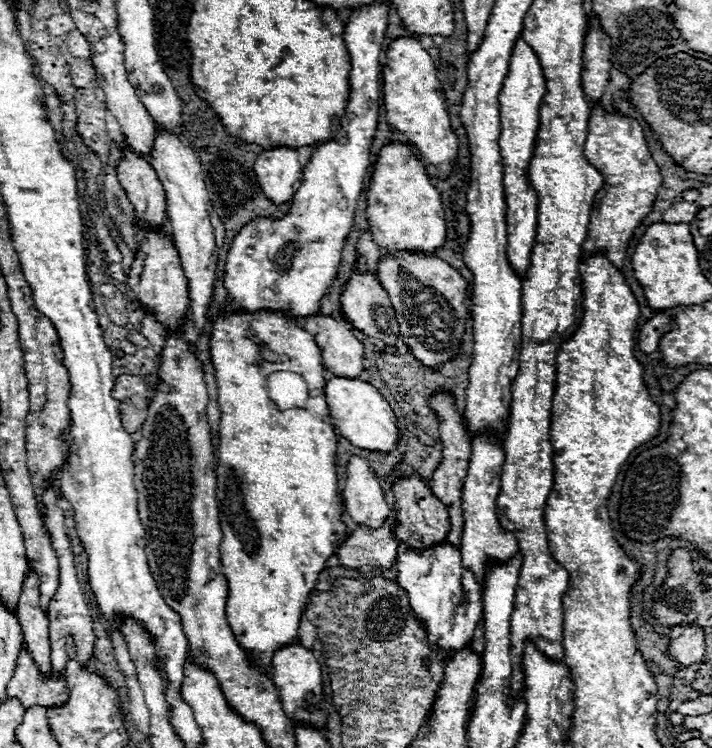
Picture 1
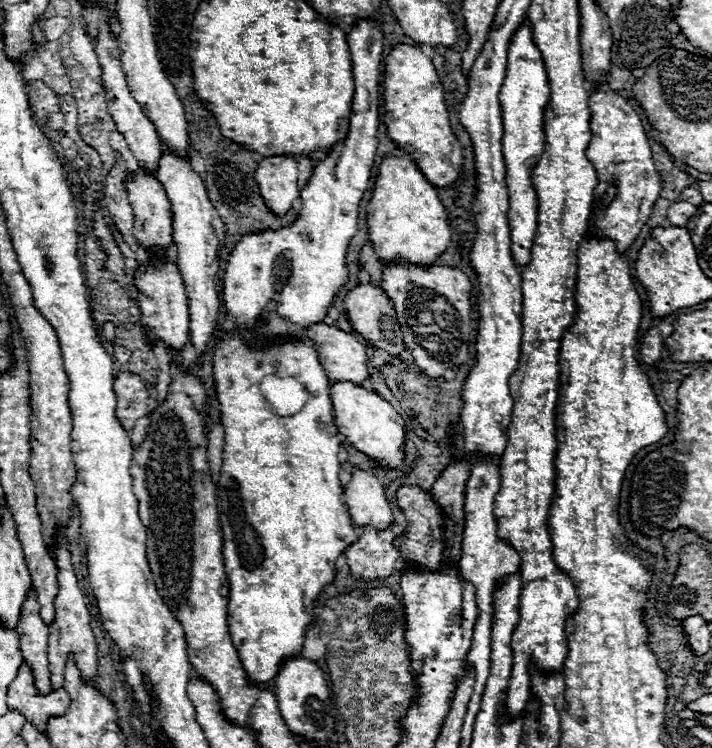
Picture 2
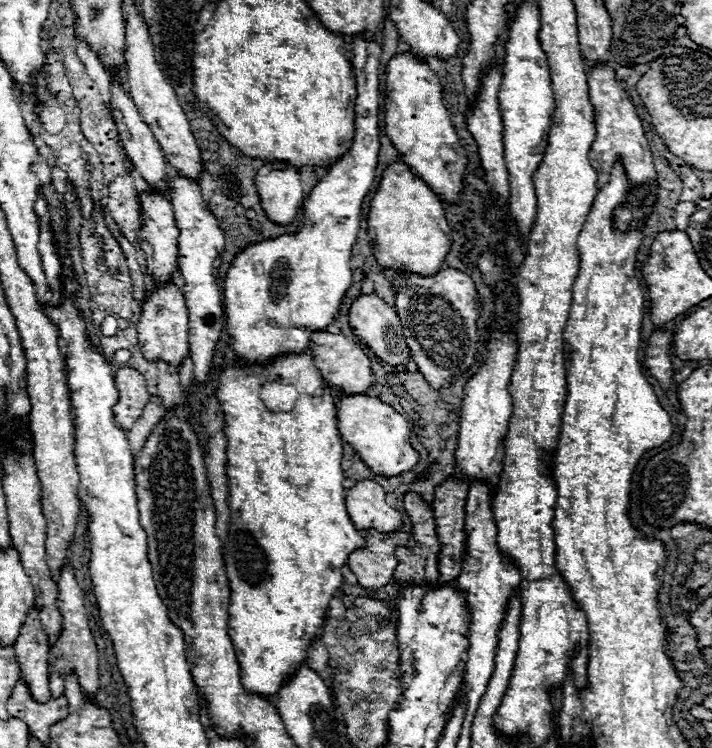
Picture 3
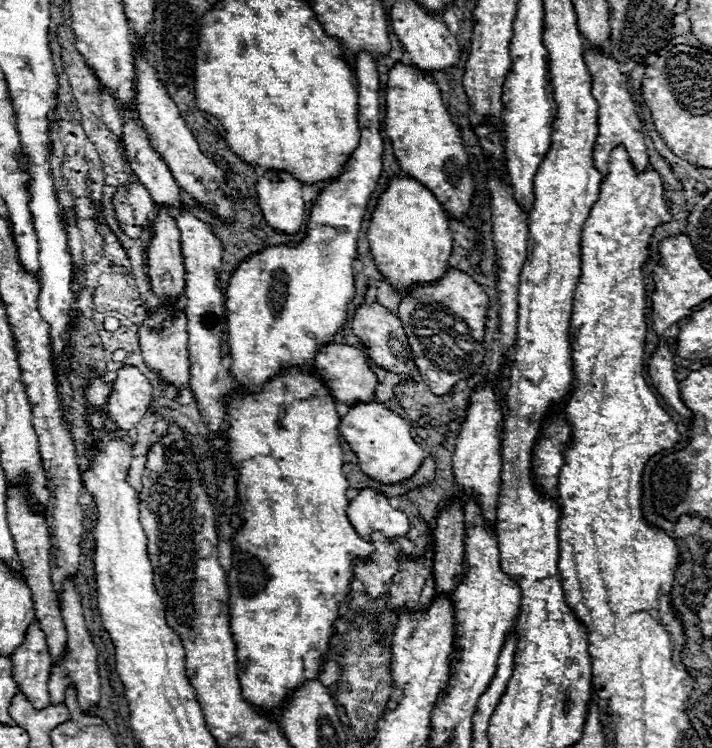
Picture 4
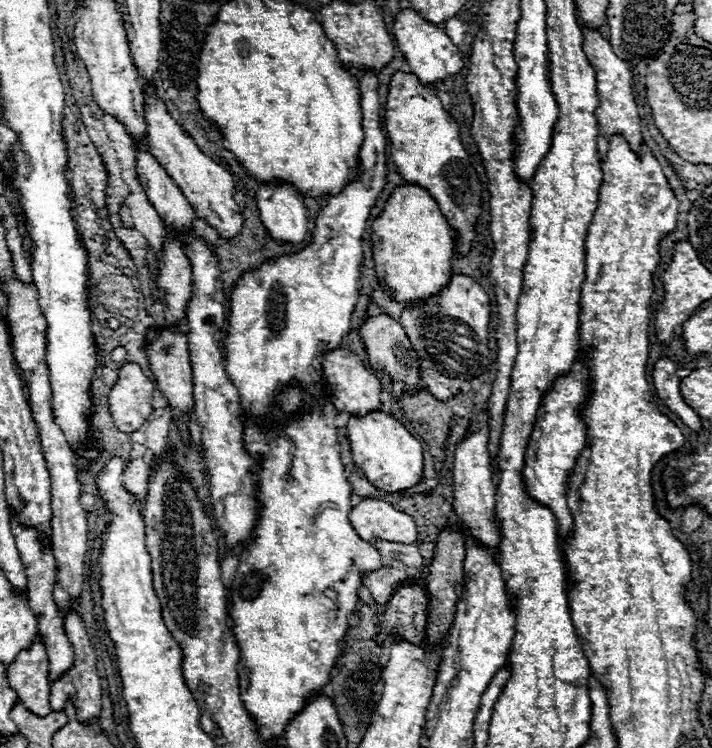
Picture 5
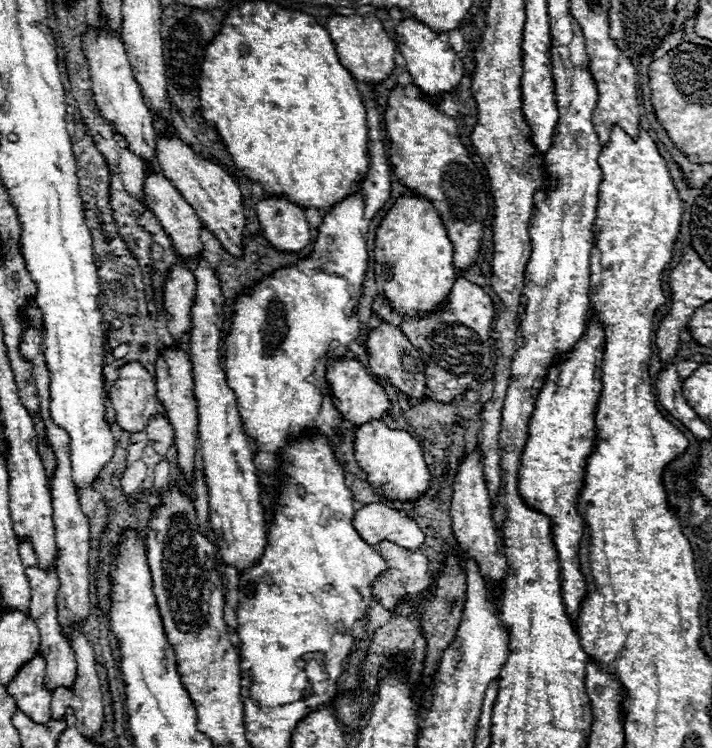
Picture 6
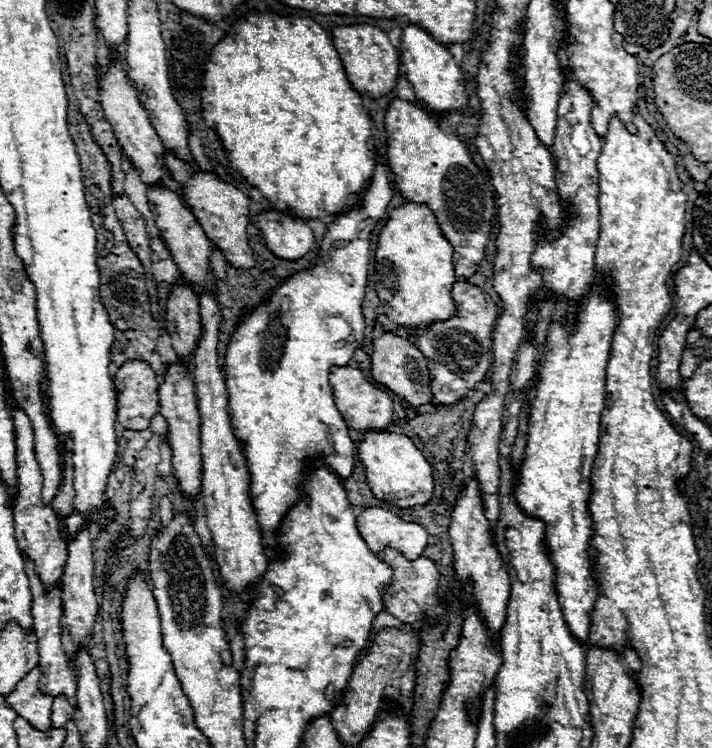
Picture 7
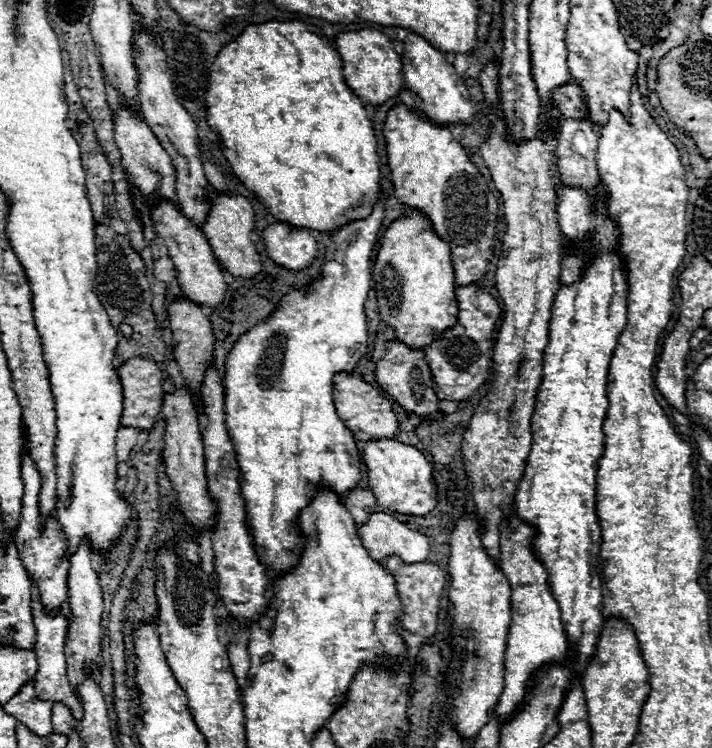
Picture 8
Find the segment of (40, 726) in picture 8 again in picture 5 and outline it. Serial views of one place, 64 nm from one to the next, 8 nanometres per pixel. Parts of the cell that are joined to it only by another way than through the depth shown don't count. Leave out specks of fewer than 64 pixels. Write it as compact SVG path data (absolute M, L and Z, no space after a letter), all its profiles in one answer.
M36 636L32 646L16 656L8 668L8 680L18 692L18 700L32 708L36 716L46 716L50 708L50 680L48 680L48 654L42 638Z

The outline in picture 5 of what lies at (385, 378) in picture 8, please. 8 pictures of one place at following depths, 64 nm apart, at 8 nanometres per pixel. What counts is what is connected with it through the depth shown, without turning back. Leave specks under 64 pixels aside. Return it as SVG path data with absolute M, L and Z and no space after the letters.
M386 314L366 318L364 324L358 328L358 334L364 340L366 354L368 354L368 360L372 364L372 368L376 368L380 372L386 372L390 378L396 378L410 388L418 388L418 376L420 376L418 356L416 356L412 344L408 342L408 336L406 336L406 332L404 332L404 328L398 320L394 320Z

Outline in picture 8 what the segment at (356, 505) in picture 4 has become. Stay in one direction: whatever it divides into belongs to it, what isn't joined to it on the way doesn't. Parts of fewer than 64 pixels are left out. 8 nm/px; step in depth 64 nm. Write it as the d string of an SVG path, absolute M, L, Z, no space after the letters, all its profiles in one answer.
M368 514L368 520L358 528L358 534L374 560L390 554L398 554L408 564L428 560L428 538L418 530L410 530L404 522L390 514Z

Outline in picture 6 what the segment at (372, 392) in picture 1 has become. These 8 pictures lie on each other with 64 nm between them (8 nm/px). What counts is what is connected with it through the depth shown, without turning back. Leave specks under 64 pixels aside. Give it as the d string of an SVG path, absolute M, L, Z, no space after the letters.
M384 418L354 426L354 458L366 472L372 490L380 496L390 500L416 500L428 488L430 474L418 440L414 440L406 430L388 428Z

